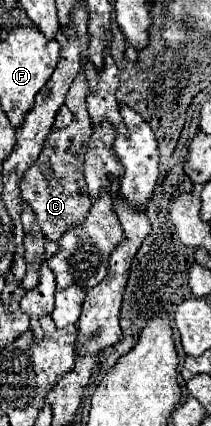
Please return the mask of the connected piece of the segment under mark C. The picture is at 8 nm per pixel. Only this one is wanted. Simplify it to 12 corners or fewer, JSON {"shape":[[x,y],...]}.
{"shape":[[71,84],[73,122],[53,128],[23,174],[45,238],[57,242],[91,208],[83,156],[89,84]]}

